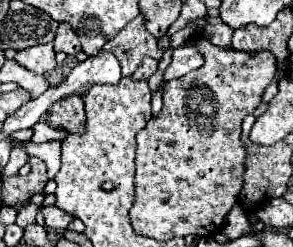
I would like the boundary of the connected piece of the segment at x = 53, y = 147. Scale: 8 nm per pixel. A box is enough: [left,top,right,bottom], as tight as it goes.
[22,140,62,179]

